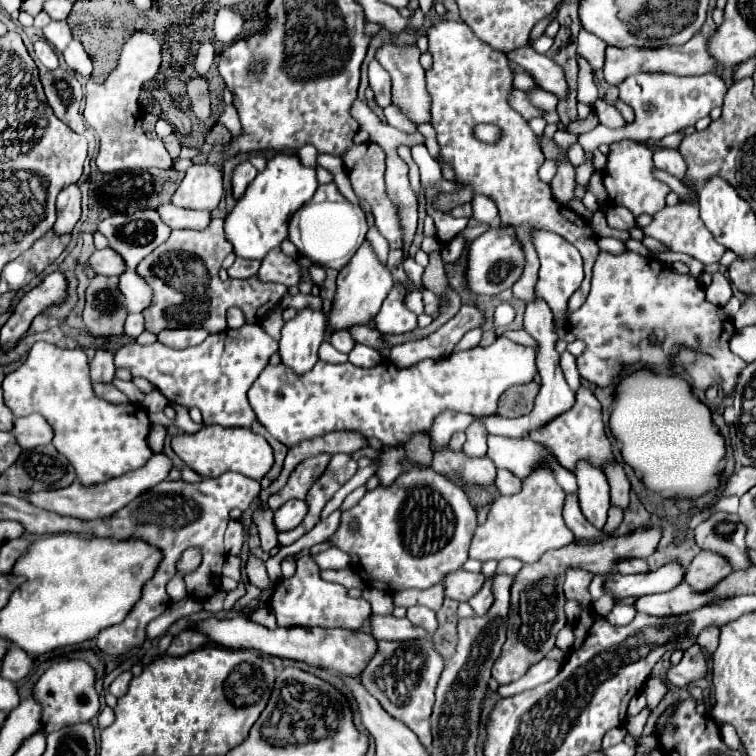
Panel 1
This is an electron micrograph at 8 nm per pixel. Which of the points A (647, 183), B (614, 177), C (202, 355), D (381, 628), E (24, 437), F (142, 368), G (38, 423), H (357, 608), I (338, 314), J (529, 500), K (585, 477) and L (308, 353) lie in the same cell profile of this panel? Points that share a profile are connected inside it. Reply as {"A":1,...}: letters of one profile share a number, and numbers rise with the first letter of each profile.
{"A":1,"B":1,"C":2,"D":3,"E":4,"F":2,"G":4,"H":5,"I":6,"J":7,"K":8,"L":9}

